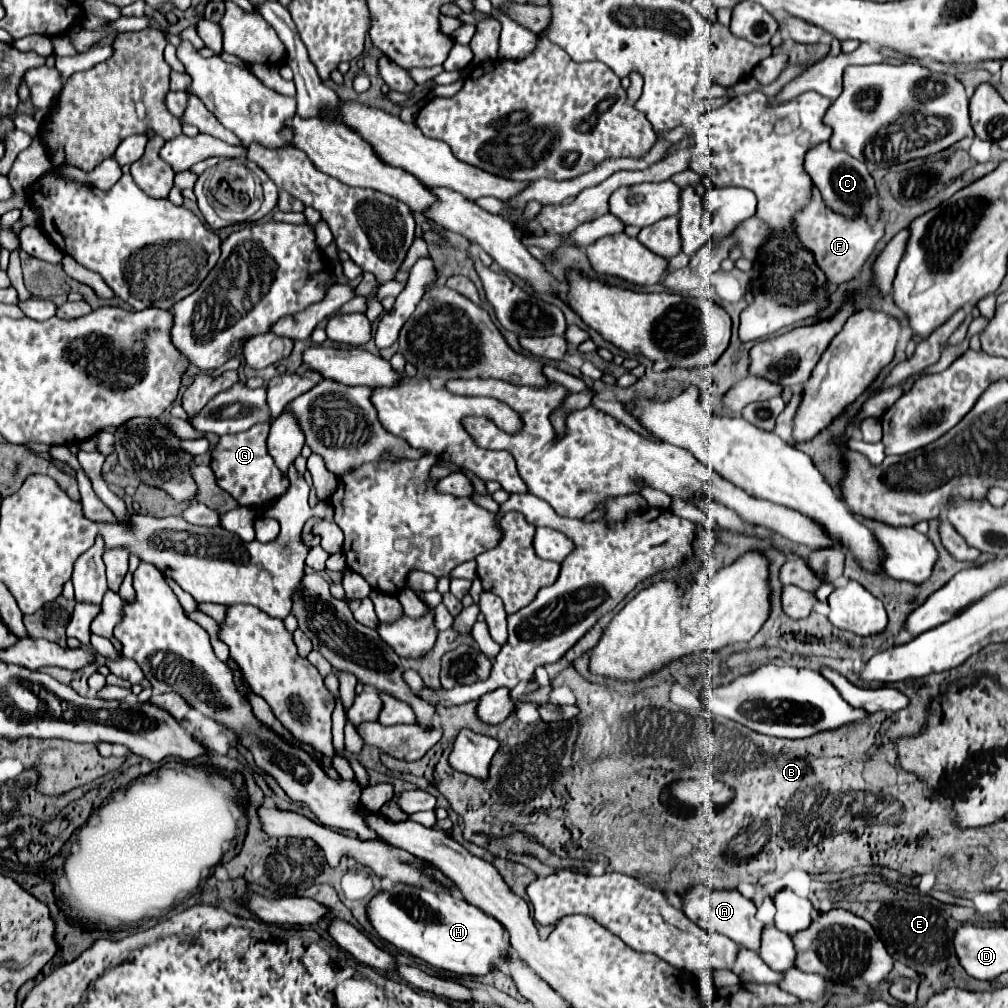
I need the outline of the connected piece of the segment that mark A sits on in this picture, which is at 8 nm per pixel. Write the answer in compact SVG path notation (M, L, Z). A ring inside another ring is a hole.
M696 885L690 893L682 897L682 901L684 901L684 913L700 927L712 933L726 935L732 941L736 941L740 947L746 947L752 951L760 949L760 935L762 935L764 923L756 919L756 905L744 895L740 895L738 891L712 891L706 885Z

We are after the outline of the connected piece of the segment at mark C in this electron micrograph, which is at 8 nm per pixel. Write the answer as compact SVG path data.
M820 143L806 153L804 167L806 167L808 175L812 177L816 189L822 193L824 203L832 211L836 211L838 215L844 215L846 219L864 217L868 221L868 225L874 225L880 219L880 213L882 213L880 195L876 189L876 181L872 179L872 175L864 167L864 163L860 163L858 159L854 159L852 155L848 155L844 151L832 151L828 143Z

